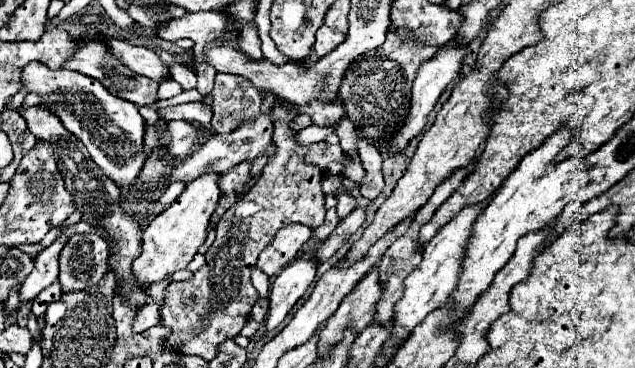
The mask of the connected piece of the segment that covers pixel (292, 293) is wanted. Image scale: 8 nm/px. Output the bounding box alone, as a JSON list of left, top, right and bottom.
[267,253,317,331]

